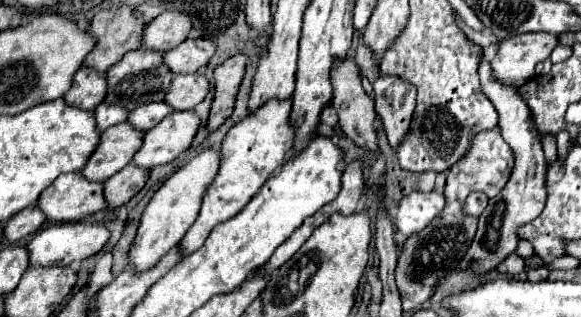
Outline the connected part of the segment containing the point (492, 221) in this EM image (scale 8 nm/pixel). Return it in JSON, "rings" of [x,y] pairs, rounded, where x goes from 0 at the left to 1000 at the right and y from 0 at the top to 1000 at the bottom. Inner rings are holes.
{"rings":[[[828,177],[828,196],[824,196],[824,259],[828,259],[831,297],[855,341],[862,429],[869,435],[869,448],[880,461],[880,479],[886,486],[886,524],[873,587],[862,599],[862,612],[842,631],[842,650],[824,681],[824,719],[814,751],[814,770],[790,833],[797,845],[814,845],[821,864],[835,864],[849,852],[866,814],[873,814],[873,801],[886,795],[893,763],[890,713],[917,700],[931,675],[941,631],[941,593],[938,593],[941,511],[935,492],[928,416],[921,410],[921,391],[917,391],[917,366],[910,353],[910,334],[893,303],[893,278],[876,278],[876,271],[866,271],[862,259],[852,259],[852,246],[845,246],[845,202],[835,177]]]}

